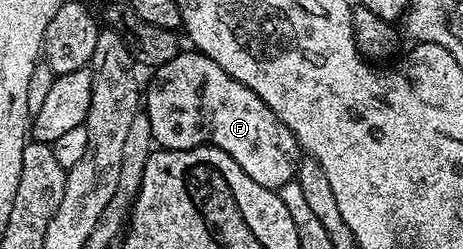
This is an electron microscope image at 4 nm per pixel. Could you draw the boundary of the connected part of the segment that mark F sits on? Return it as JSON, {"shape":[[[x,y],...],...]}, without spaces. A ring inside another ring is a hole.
{"shape":[[[181,52],[154,70],[142,106],[150,120],[153,143],[162,150],[189,150],[213,145],[222,148],[250,176],[279,191],[293,181],[302,151],[294,132],[246,84],[234,80],[214,60],[199,52]]]}

